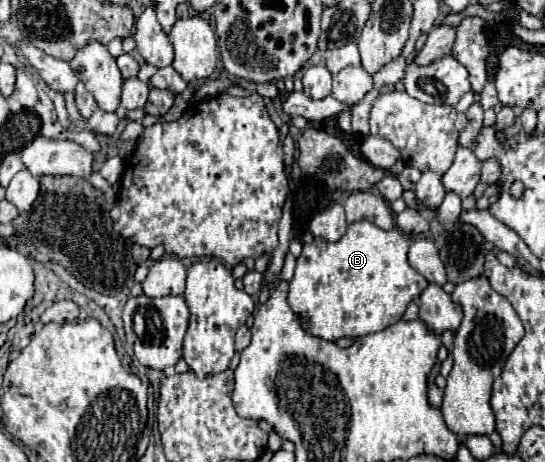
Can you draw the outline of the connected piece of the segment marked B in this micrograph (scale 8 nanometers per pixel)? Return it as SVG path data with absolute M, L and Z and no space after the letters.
M369 221L353 223L337 243L315 239L303 245L287 301L307 319L309 333L327 341L381 331L397 323L409 301L427 287L425 277L407 263L407 251L409 239L401 231L383 231Z

